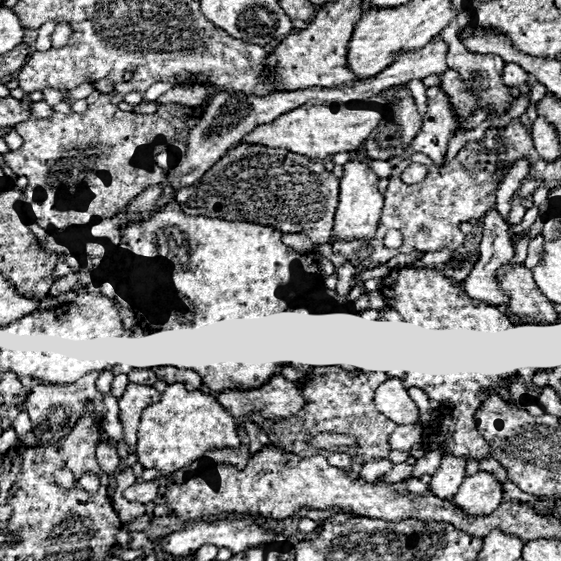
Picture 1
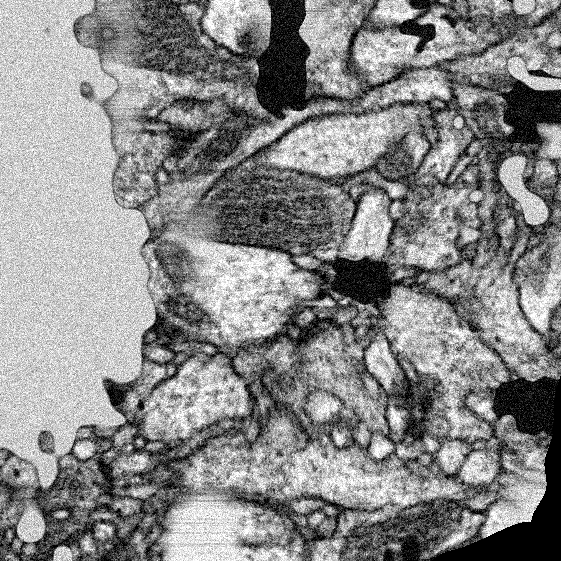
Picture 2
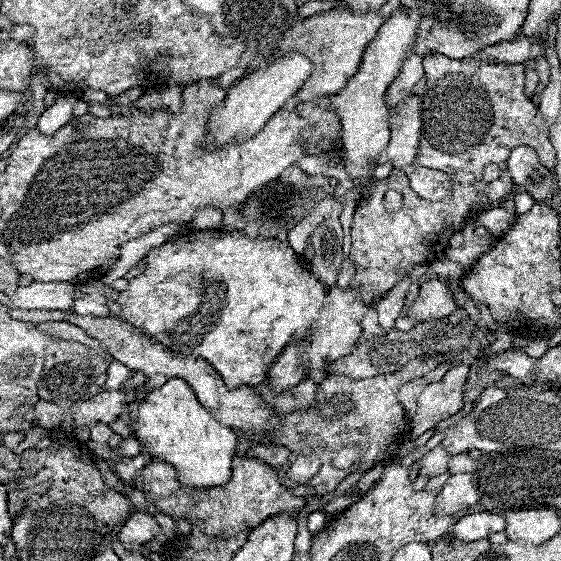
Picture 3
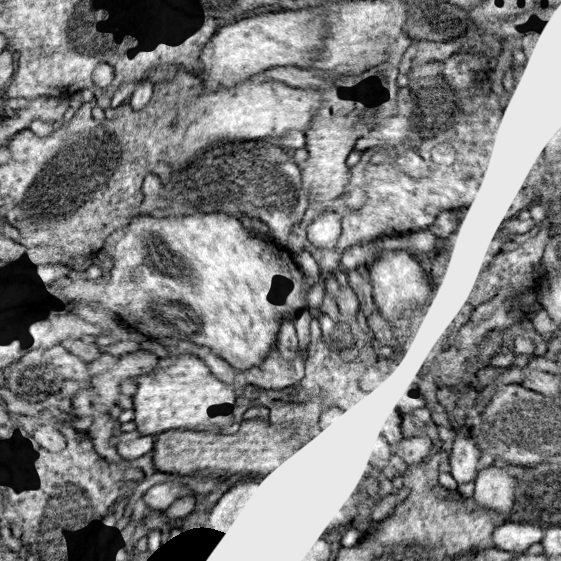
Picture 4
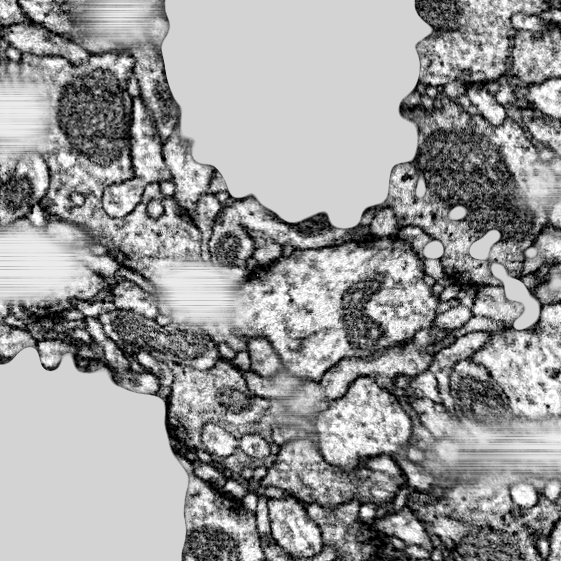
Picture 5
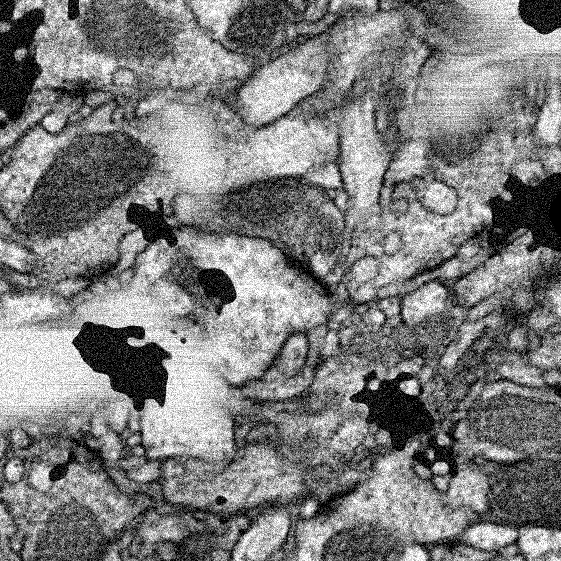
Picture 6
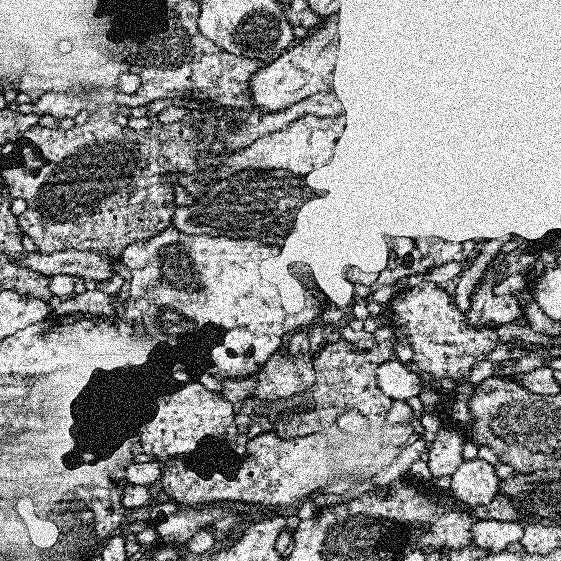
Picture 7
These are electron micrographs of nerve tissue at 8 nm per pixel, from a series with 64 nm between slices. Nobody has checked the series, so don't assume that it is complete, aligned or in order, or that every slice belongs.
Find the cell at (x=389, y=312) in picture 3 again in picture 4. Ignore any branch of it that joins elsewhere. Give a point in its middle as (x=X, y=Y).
(x=347, y=302)

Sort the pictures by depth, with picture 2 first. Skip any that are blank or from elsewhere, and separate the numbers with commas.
2, 1, 7, 4, 6, 5, 3

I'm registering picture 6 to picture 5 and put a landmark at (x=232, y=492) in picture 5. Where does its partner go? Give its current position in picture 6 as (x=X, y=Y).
(x=330, y=494)

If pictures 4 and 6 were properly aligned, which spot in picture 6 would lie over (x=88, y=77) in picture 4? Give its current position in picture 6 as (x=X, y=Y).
(x=108, y=78)

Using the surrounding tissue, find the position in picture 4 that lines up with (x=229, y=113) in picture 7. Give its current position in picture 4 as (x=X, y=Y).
(x=190, y=79)

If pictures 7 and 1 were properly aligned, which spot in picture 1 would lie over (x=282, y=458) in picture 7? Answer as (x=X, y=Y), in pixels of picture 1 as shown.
(x=282, y=477)

